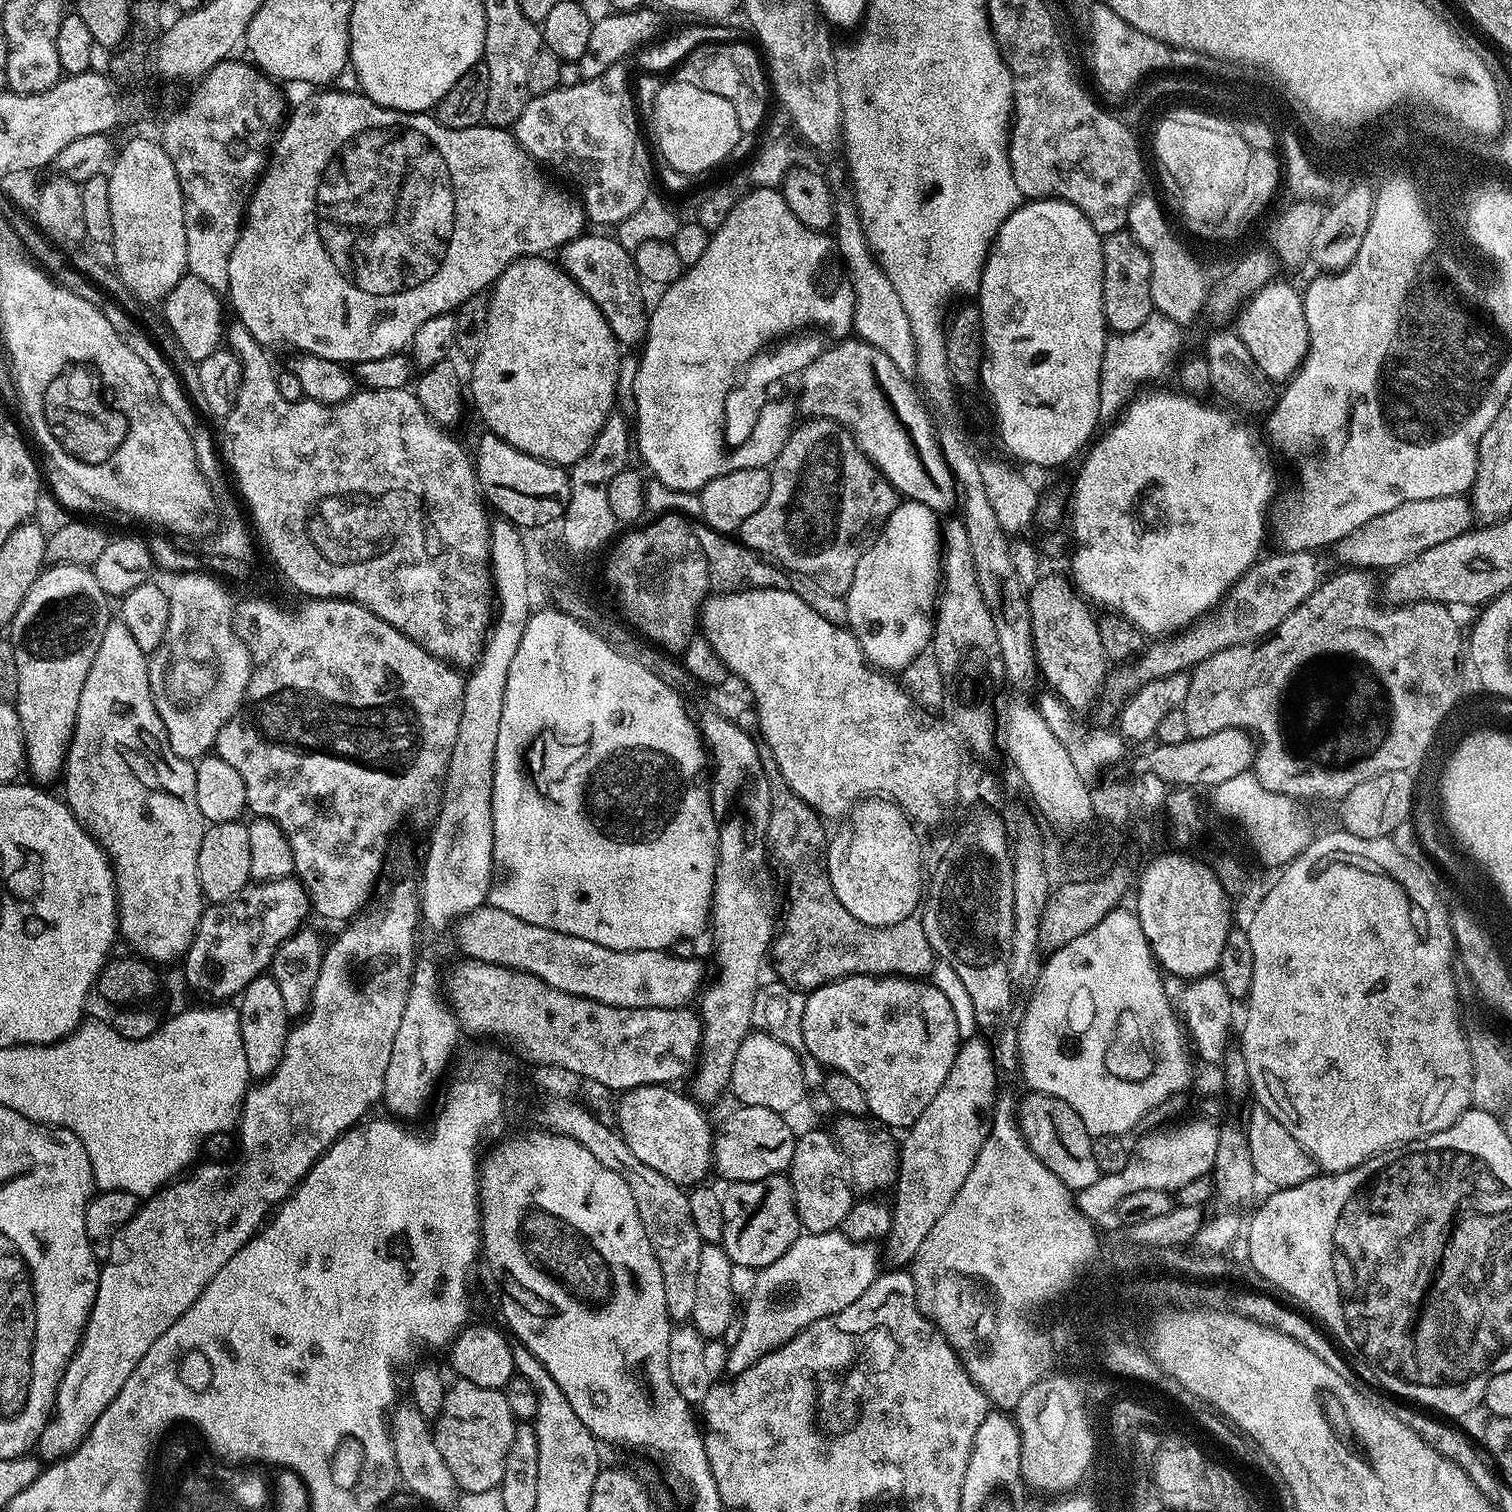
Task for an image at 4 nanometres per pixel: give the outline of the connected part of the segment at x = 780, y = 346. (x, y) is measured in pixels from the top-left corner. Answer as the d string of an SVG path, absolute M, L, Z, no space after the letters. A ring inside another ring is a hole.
M804 330L787 335L773 348L766 348L756 353L747 366L738 385L735 385L724 398L724 443L730 448L747 445L750 434L758 422L762 406L768 402L767 387L790 375L803 373L810 362L817 359L824 349L824 342L814 330Z

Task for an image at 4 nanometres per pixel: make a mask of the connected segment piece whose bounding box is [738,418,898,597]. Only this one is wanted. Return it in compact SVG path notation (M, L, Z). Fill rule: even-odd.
M808 418L803 422L805 424L797 423L793 427L786 446L782 446L782 454L778 454L778 458L770 465L772 481L770 482L770 498L766 498L766 506L762 506L762 510L750 514L750 518L746 518L746 522L742 522L738 539L741 544L745 544L754 552L759 552L765 558L771 558L789 573L797 572L798 574L812 575L814 580L818 582L818 586L822 586L827 593L845 597L850 590L851 583L854 582L854 572L858 567L859 559L866 554L868 548L883 530L884 523L890 518L890 514L893 514L898 503L898 493L892 487L891 482L884 477L884 473L864 455L864 451L856 443L855 435L848 429L837 424L835 420L827 418Z

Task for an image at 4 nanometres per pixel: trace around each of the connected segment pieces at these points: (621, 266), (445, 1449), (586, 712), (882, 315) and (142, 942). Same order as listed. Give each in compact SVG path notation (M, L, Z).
M582 234L562 249L562 267L606 318L610 330L621 345L639 345L648 334L649 309L644 309L644 292L633 253L623 248L616 238Z
M459 1378L453 1381L446 1391L441 1414L434 1421L435 1451L440 1451L439 1459L465 1493L499 1489L506 1470L506 1454L510 1454L510 1442L514 1442L518 1427L510 1402L506 1402L499 1388L474 1386L474 1382Z
M551 606L532 614L526 623L526 634L522 634L522 642L518 642L518 654L514 654L514 662L510 662L510 674L506 678L506 694L502 702L502 722L498 726L498 746L496 747L496 769L492 783L492 825L494 826L494 850L492 858L497 869L505 872L505 876L495 881L490 889L491 907L506 910L506 914L514 914L514 918L522 918L522 922L530 922L534 926L546 926L550 930L558 930L562 934L570 934L574 938L586 938L590 942L598 942L598 946L606 946L610 950L623 952L641 952L642 950L668 950L671 944L684 940L687 936L696 936L700 931L707 929L710 924L712 910L712 887L714 886L715 866L717 862L717 827L718 819L712 812L712 801L707 787L696 788L696 779L706 762L706 745L701 737L697 721L684 709L680 696L664 680L655 676L651 668L640 664L639 659L626 656L614 648L603 636L594 633L588 636L591 629L584 632L588 626L580 619L570 617L564 620L567 613L559 607Z
M855 215L841 219L834 228L834 248L844 261L847 283L852 286L852 327L855 335L870 346L882 350L886 358L906 377L916 376L916 347L914 334L910 330L910 318L906 314L902 301L898 299L898 290L890 286L890 278L880 268L880 261L868 247L864 237L863 223Z
M118 618L111 620L106 634L102 634L98 654L94 654L90 674L86 674L82 698L78 698L76 729L62 773L62 796L114 865L115 883L121 889L144 891L119 893L118 928L123 939L125 936L141 957L157 962L183 957L196 937L196 928L206 907L198 878L198 850L202 850L206 821L202 810L198 810L194 790L195 763L174 754L166 726L152 701L148 661L149 657L130 638L130 630L126 630L124 623Z

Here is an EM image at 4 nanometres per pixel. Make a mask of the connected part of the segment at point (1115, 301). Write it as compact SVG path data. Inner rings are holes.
M1127 230L1103 237L1102 243L1104 246L1104 289L1102 290L1104 323L1116 334L1138 330L1144 322L1153 319L1154 316L1152 295L1150 294L1150 258L1146 254L1146 250L1142 250L1140 243Z

